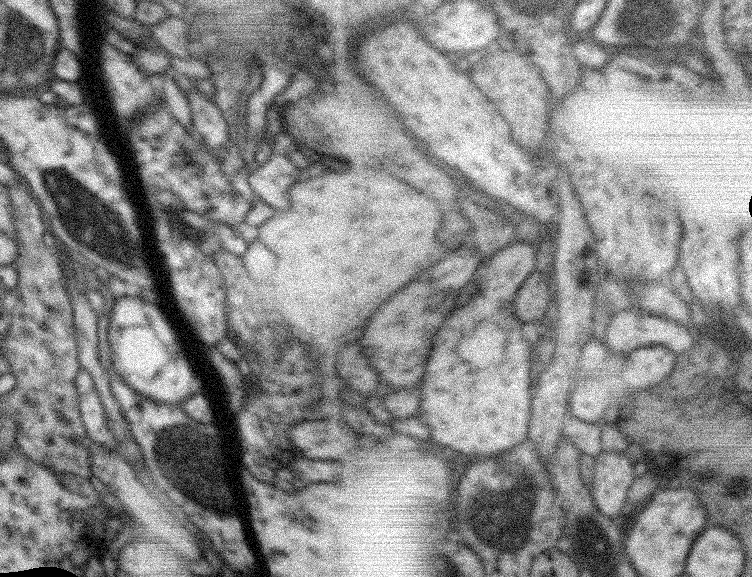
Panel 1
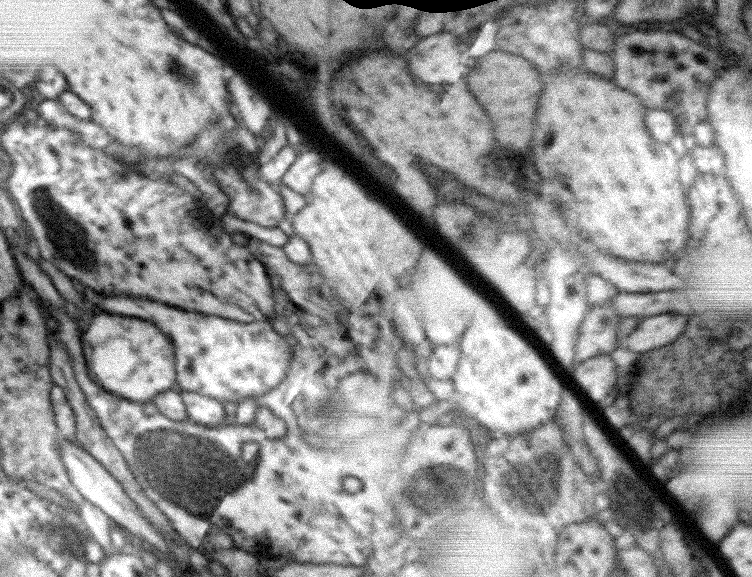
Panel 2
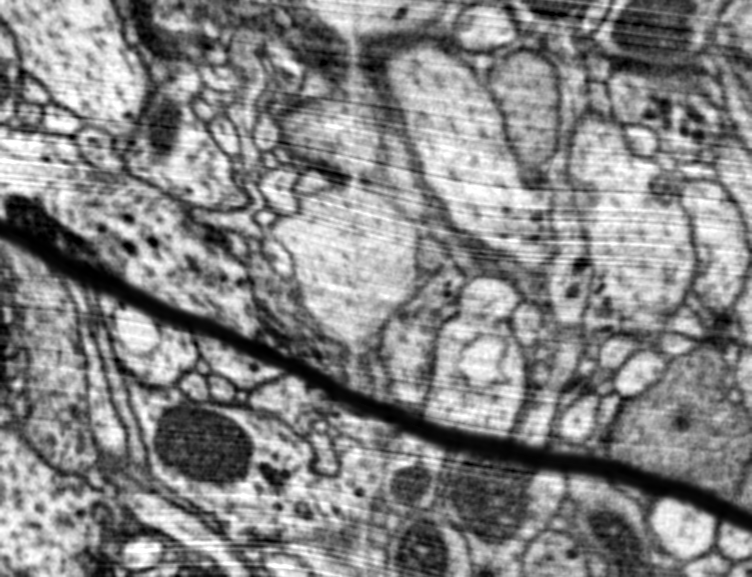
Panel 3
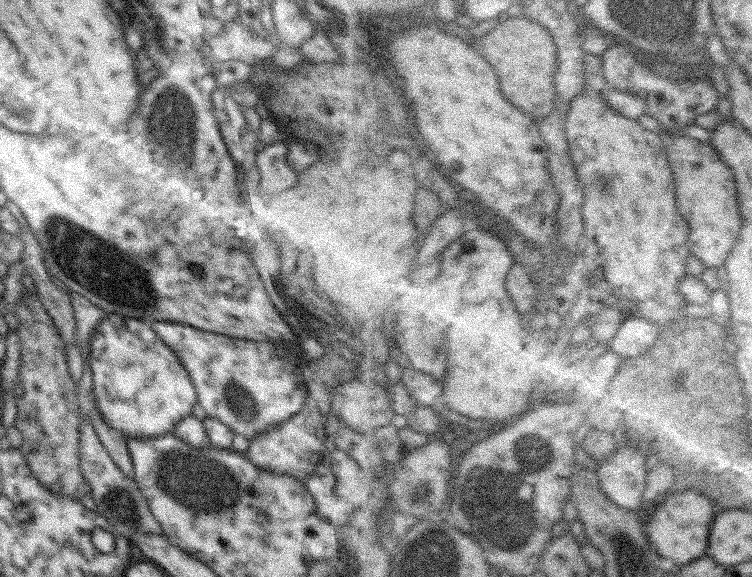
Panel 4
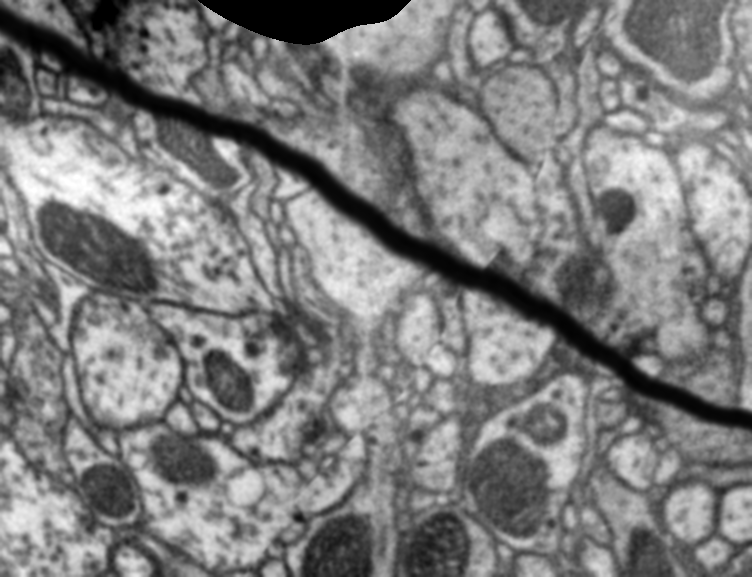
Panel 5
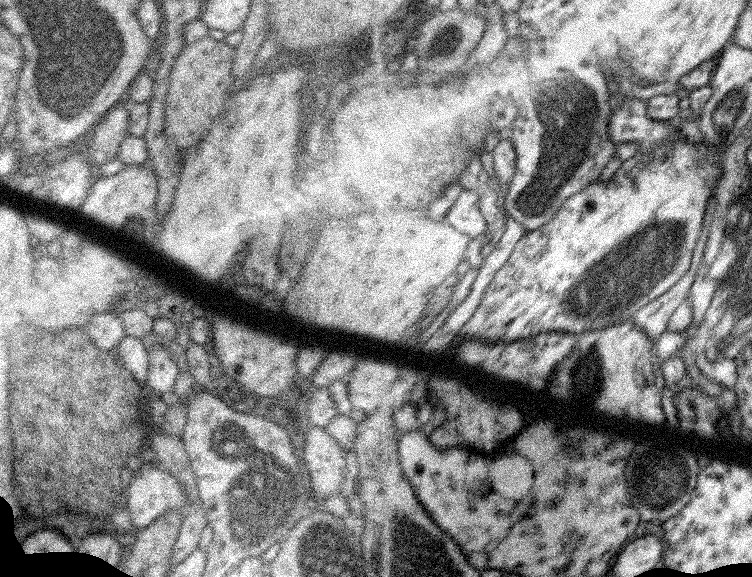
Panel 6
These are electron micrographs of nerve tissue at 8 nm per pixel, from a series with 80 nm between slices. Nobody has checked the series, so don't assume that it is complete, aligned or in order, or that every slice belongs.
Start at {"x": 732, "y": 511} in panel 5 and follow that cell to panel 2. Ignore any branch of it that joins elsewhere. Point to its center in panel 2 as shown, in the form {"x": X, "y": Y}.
{"x": 745, "y": 558}

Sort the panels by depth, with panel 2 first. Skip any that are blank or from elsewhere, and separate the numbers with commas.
2, 1, 3, 4, 5, 6

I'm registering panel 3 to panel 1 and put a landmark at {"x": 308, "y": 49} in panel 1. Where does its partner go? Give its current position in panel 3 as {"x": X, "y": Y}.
{"x": 319, "y": 59}

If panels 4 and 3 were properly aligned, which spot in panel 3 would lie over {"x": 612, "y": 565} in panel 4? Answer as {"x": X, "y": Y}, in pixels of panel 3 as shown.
{"x": 610, "y": 561}

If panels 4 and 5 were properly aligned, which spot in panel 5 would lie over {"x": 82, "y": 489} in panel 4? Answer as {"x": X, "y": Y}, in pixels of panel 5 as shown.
{"x": 68, "y": 473}

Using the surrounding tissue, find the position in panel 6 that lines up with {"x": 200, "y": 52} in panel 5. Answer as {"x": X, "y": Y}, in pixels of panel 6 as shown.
{"x": 528, "y": 23}

